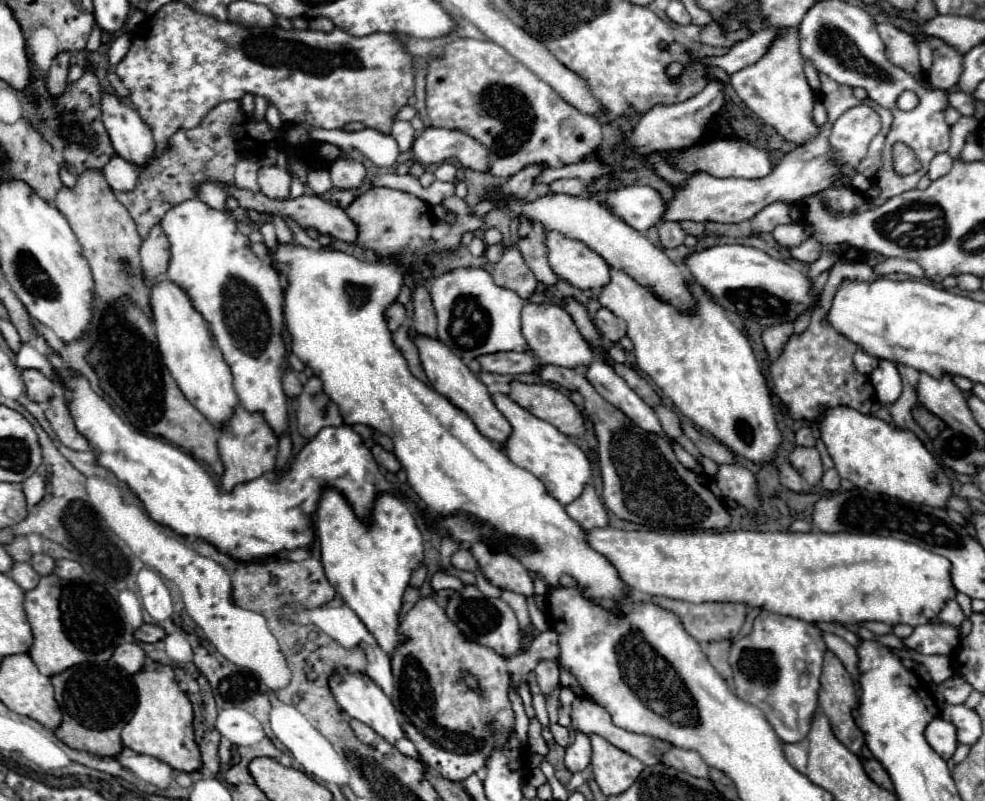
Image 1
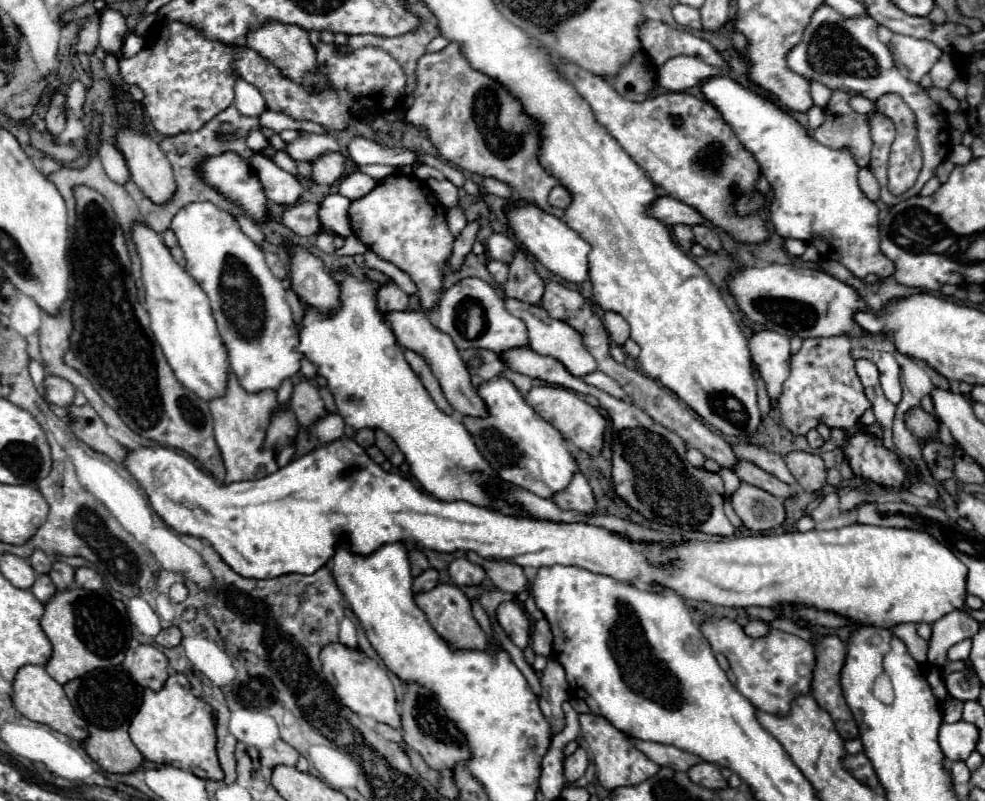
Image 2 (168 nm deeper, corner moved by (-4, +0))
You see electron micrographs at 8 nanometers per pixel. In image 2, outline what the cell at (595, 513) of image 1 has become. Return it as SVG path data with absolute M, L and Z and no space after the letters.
M576 472L570 486L558 494L552 496L552 500L562 508L562 510L574 510L586 516L596 514L596 498L594 492L582 472Z

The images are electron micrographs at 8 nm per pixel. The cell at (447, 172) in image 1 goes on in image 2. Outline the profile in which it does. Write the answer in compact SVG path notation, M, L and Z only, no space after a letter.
M430 178L428 186L444 206L456 206L458 204L458 188L452 182L448 182L448 180L432 180Z

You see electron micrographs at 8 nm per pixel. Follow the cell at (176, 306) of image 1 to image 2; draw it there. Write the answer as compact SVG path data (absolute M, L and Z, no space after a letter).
M136 224L132 230L134 250L142 262L142 280L146 288L146 304L152 320L152 332L160 344L170 368L184 388L190 388L200 400L214 400L226 394L230 364L222 336L218 336L216 320L208 296L198 282L174 262L162 236L148 226Z

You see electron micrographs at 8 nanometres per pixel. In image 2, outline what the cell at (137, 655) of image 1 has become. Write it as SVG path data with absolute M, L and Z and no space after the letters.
M152 644L132 646L126 652L122 666L144 688L160 690L168 678L168 658L162 654L160 648Z

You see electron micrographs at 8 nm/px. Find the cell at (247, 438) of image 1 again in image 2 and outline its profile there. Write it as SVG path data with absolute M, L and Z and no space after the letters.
M230 374L228 390L222 398L208 402L212 418L214 418L214 438L222 452L224 466L226 466L226 478L224 484L242 482L242 480L258 480L278 470L276 464L276 452L264 448L266 430L270 426L272 414L276 410L276 392L264 390L258 394L248 394L236 380L234 374Z

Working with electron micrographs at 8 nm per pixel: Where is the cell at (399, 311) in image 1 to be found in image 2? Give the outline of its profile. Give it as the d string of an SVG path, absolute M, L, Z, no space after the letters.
M390 282L378 290L377 304L383 316L388 312L404 312L408 308L408 296L396 284Z

